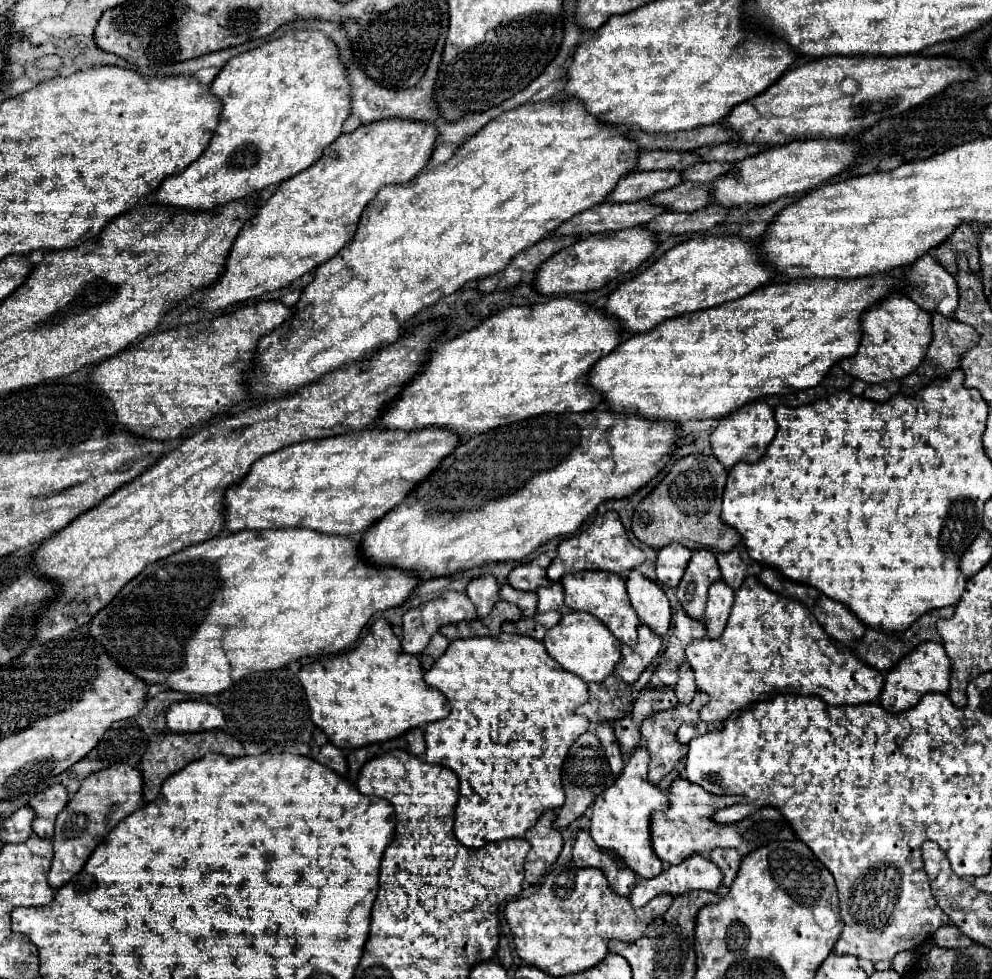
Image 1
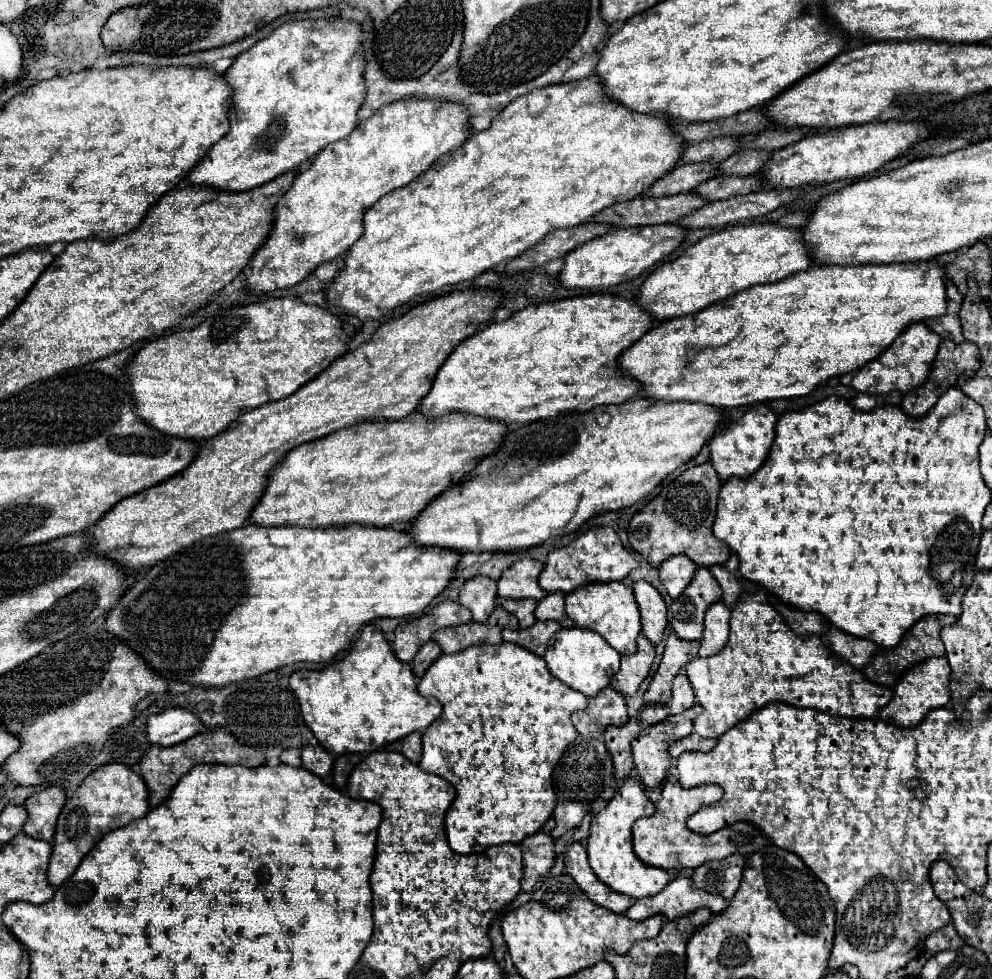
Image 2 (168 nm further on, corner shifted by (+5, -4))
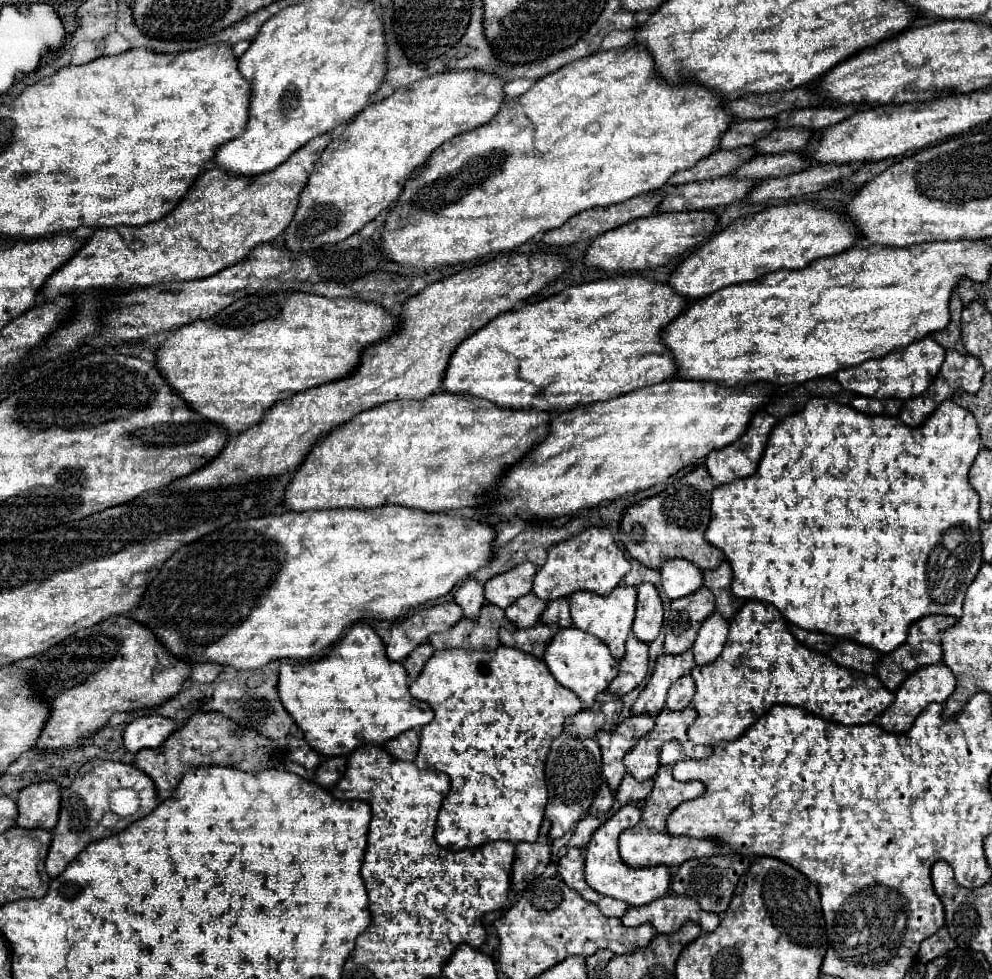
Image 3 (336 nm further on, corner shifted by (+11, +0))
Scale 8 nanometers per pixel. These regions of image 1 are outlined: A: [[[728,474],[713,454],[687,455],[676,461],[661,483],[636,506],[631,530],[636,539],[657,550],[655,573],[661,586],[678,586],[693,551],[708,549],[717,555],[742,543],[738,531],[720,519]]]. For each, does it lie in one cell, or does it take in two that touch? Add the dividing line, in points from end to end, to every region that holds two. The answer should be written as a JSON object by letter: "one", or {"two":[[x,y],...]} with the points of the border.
{"A":{"two":[[657,550],[665,544],[674,541],[687,547],[692,552]]}}

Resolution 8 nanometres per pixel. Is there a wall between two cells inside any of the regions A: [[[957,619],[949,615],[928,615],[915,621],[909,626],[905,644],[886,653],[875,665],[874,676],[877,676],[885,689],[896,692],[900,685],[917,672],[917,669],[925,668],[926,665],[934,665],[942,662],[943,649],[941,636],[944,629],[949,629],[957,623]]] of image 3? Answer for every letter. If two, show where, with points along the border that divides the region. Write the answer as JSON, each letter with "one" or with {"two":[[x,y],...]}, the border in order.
{"A":"one"}

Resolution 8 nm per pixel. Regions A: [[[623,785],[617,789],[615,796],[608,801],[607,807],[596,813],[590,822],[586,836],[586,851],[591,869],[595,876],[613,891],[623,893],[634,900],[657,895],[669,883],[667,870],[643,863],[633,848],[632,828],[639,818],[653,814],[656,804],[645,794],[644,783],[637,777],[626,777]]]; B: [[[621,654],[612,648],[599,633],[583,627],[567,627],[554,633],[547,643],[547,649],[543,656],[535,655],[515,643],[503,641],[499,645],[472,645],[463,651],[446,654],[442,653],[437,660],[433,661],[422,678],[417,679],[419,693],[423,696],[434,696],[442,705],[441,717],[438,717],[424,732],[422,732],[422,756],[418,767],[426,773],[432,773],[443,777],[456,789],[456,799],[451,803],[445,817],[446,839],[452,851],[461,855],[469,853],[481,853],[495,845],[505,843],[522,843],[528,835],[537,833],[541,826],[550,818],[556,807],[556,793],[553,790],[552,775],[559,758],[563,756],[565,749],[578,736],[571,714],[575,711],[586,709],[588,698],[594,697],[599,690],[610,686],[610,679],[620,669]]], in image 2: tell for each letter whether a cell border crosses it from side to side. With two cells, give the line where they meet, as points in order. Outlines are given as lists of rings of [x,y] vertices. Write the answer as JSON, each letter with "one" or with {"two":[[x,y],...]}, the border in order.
{"A":"one","B":{"two":[[542,656],[546,668],[553,676],[588,697]]}}

